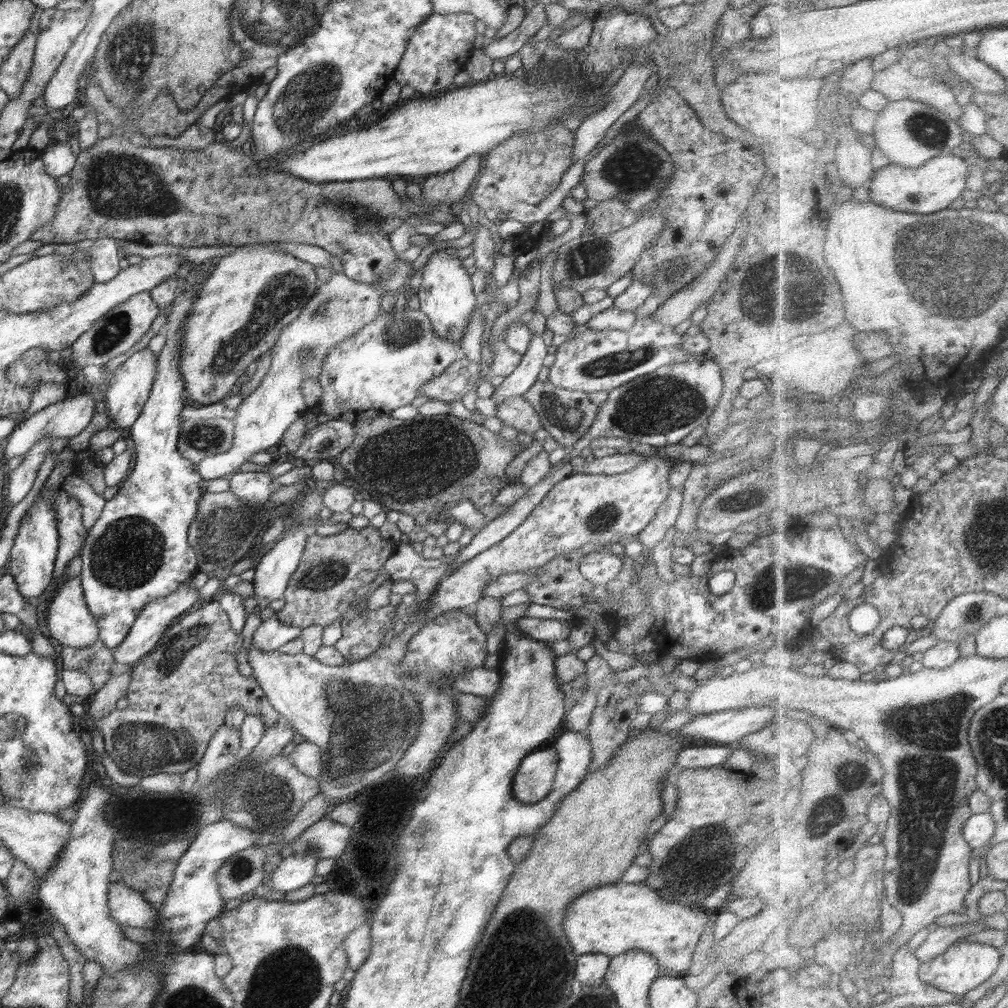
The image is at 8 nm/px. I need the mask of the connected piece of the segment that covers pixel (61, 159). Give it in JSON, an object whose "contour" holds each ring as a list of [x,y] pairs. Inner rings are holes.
{"contour":[[[50,142],[39,152],[46,173],[54,178],[69,174],[76,166],[76,158],[69,142]]]}

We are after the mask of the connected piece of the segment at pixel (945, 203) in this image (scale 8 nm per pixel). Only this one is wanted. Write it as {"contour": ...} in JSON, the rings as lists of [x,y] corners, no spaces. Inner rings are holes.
{"contour":[[[949,153],[932,159],[920,169],[908,169],[900,164],[890,164],[875,175],[871,188],[872,202],[888,209],[916,214],[934,214],[950,209],[950,204],[962,198],[969,190],[971,163]]]}

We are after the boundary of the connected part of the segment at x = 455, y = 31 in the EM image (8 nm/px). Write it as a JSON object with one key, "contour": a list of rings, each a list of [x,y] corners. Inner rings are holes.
{"contour":[[[463,12],[446,15],[433,13],[425,18],[424,22],[420,23],[419,28],[415,30],[412,38],[409,38],[407,49],[404,51],[397,69],[393,72],[393,79],[402,85],[412,86],[414,90],[422,92],[422,94],[446,90],[452,84],[454,75],[465,70],[466,63],[471,57],[477,34],[476,27],[474,27],[476,20],[477,18],[473,14]]]}

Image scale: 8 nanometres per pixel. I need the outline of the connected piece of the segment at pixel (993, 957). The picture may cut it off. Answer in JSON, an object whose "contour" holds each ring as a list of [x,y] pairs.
{"contour":[[[958,942],[949,948],[949,951],[939,956],[932,962],[924,962],[920,965],[922,980],[926,983],[941,988],[942,990],[963,996],[980,988],[984,982],[988,982],[1002,964],[1002,949],[991,943]]]}

